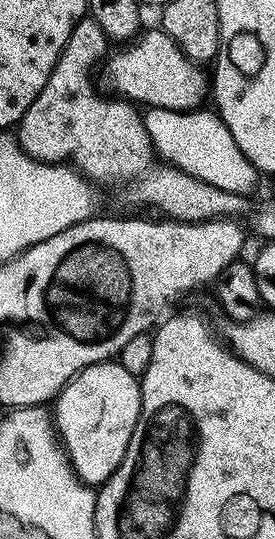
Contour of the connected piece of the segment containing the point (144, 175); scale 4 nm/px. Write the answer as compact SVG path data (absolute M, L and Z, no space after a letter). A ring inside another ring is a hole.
M90 18L75 21L49 74L49 82L33 98L33 106L25 110L17 125L19 145L24 152L45 164L66 162L92 185L127 188L129 199L160 208L168 220L200 224L206 220L243 218L251 208L250 195L218 189L166 162L157 162L140 109L125 99L103 95L96 88L93 73L108 52L109 41L98 22Z

